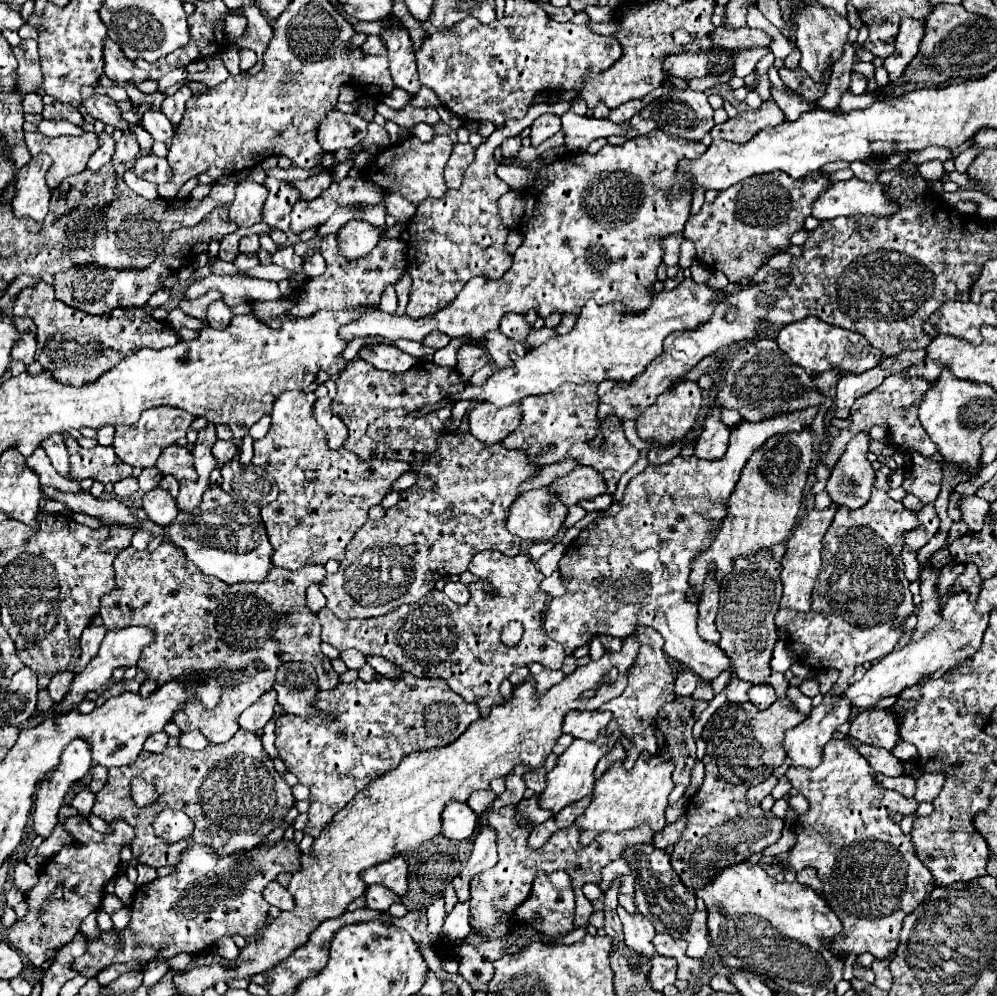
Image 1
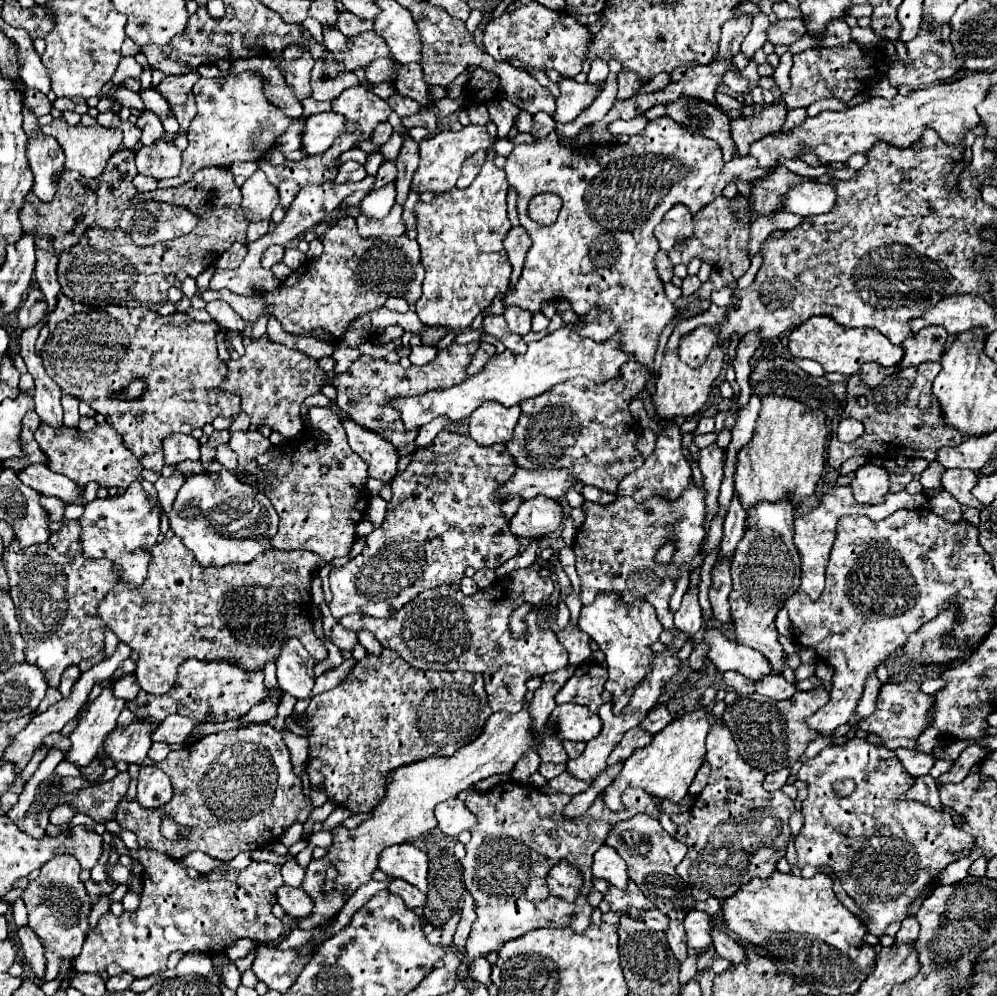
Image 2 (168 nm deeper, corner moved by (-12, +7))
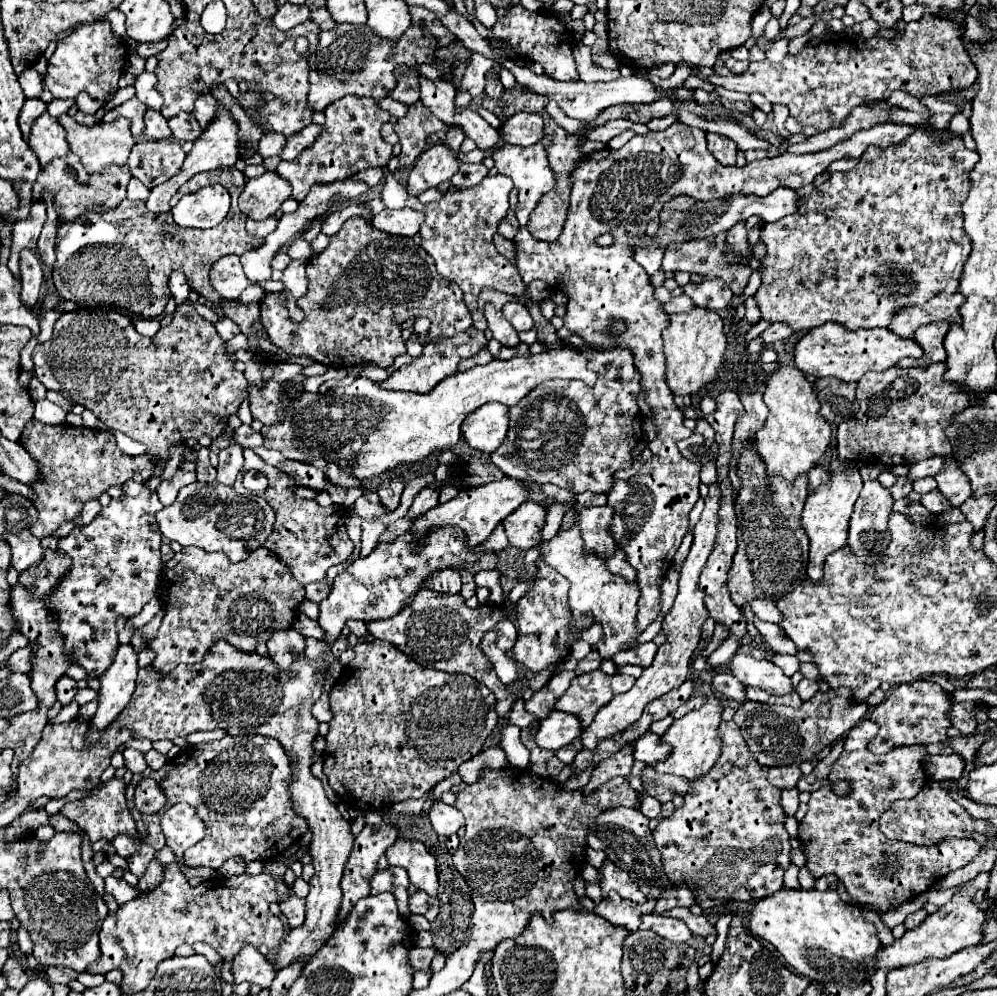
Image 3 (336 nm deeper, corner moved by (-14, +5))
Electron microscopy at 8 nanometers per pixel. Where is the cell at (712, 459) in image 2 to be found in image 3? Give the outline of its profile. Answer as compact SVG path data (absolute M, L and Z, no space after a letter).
M710 485L710 493L706 497L706 507L702 511L702 517L700 521L696 523L694 527L694 543L692 543L692 549L686 557L686 561L682 563L680 567L680 579L678 579L678 595L676 595L676 601L672 605L672 609L666 613L664 617L664 633L666 633L666 645L662 645L658 651L656 651L656 657L652 661L650 667L646 667L642 671L642 675L636 679L634 687L628 691L628 693L622 693L622 695L616 695L612 699L612 703L604 705L592 725L584 731L584 735L580 737L584 747L586 749L594 749L598 741L618 733L618 731L624 731L626 727L630 727L632 723L636 723L644 711L644 707L666 695L668 691L680 687L684 681L686 681L686 675L688 675L688 669L690 669L690 659L692 659L692 653L694 649L698 647L700 643L700 635L702 635L702 625L704 621L710 617L706 605L704 605L704 593L700 591L698 587L698 577L700 577L700 571L708 559L708 555L712 553L712 543L716 539L716 511L720 507L720 489L716 485Z

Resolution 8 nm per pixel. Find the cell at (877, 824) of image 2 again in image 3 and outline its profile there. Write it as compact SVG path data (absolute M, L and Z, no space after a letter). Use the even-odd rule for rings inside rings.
M862 721L844 739L844 751L834 763L828 785L822 785L812 793L808 801L808 813L800 821L800 841L806 853L808 871L820 879L834 873L854 901L870 903L880 909L896 909L900 903L928 891L934 881L942 879L950 871L968 865L980 851L974 839L946 839L940 847L916 847L912 843L896 843L878 829L880 815L890 809L898 799L912 799L926 785L924 759L928 755L926 745L910 745L894 749L884 755L868 751L868 741L874 737L874 723ZM832 783L850 783L848 795L832 793Z

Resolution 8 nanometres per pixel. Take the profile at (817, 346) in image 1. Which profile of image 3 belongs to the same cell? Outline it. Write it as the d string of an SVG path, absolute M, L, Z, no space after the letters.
M824 323L814 327L796 345L794 363L800 371L814 377L836 377L842 381L860 381L866 371L886 371L904 357L918 359L922 347L914 339L900 339L886 329L856 329L848 331L840 323Z

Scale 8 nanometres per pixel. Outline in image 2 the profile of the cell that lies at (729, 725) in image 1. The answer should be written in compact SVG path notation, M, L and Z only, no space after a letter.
M824 687L812 691L796 691L782 703L770 701L758 693L736 697L736 701L726 707L722 721L730 729L740 757L764 773L774 773L796 763L806 745L816 739L814 731L806 727L806 717L814 715L822 705L826 705L828 697L830 695Z

